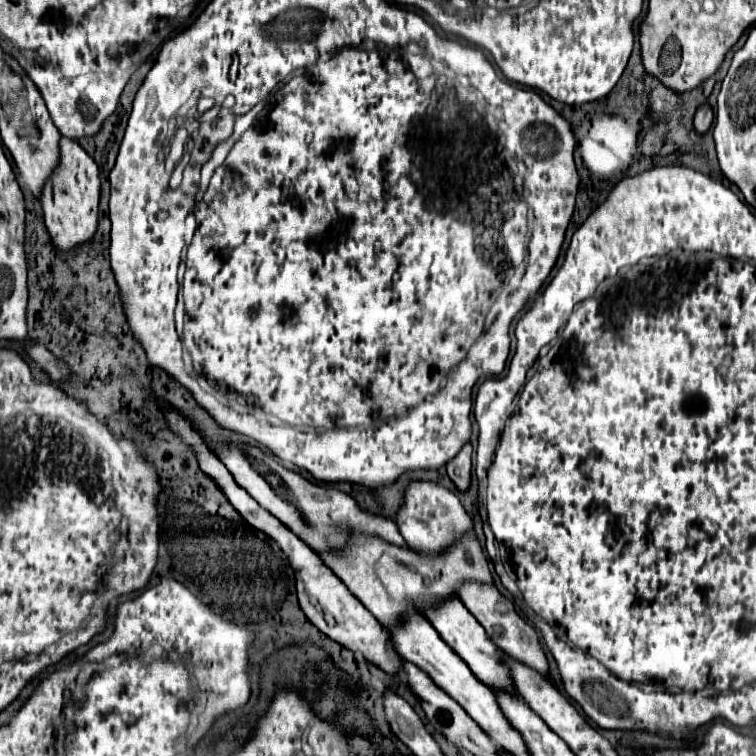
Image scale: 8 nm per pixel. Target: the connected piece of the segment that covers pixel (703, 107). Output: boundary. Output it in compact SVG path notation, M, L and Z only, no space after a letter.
M708 102L700 104L700 106L698 106L698 110L696 110L696 116L694 116L696 130L698 130L700 134L704 134L704 132L710 128L712 118L714 118L714 114L712 114L712 106L710 106Z

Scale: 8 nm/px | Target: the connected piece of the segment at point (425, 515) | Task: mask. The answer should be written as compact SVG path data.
M412 480L404 488L404 504L398 508L396 524L404 540L420 552L438 552L454 538L472 528L472 520L460 504L458 496L432 480Z

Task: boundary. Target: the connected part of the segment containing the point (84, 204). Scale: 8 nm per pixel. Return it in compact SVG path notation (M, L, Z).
M68 138L60 140L60 166L56 168L56 174L52 174L52 182L44 186L44 222L50 234L50 240L56 250L68 252L76 246L86 244L96 236L98 230L98 204L100 204L100 170L92 156L86 154L86 150Z

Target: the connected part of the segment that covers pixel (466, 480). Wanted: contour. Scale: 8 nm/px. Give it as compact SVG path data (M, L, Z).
M464 444L462 450L456 454L456 458L452 458L452 462L448 460L446 464L448 476L458 490L466 490L470 486L470 458L472 458L472 446Z

